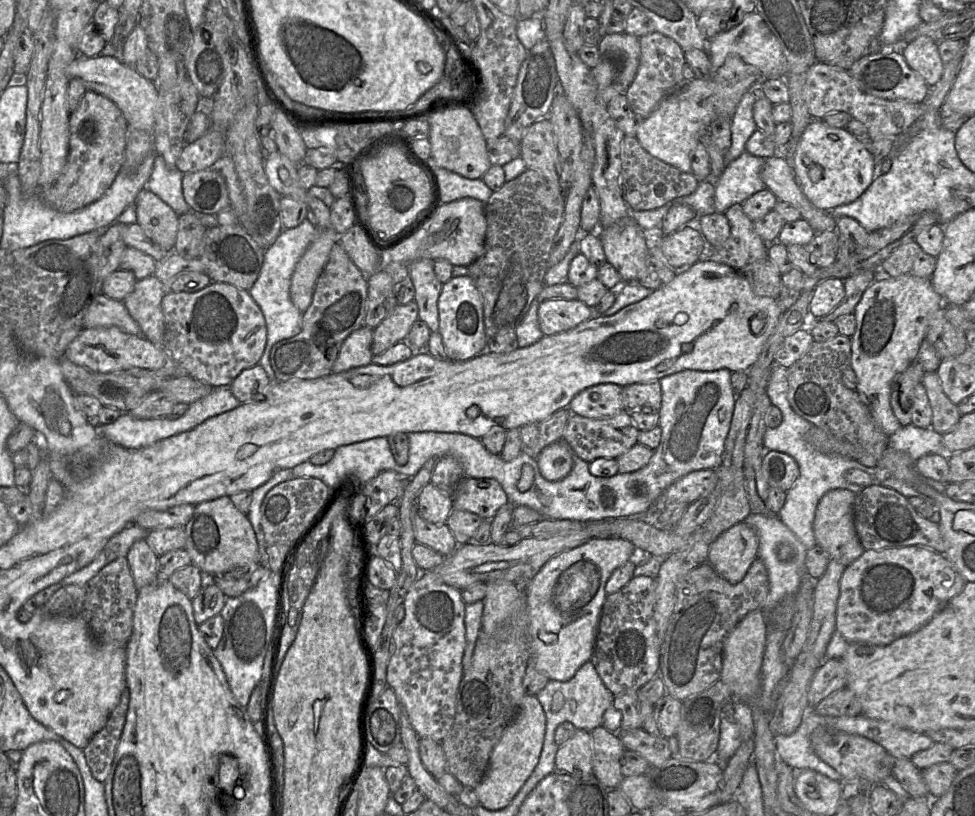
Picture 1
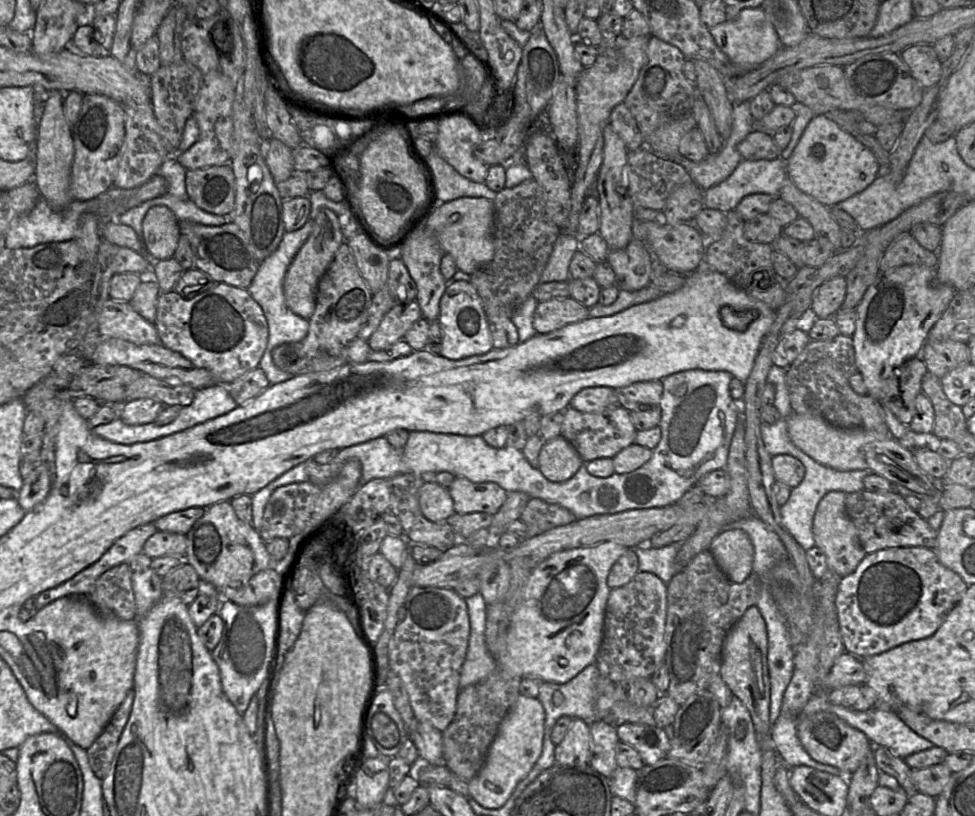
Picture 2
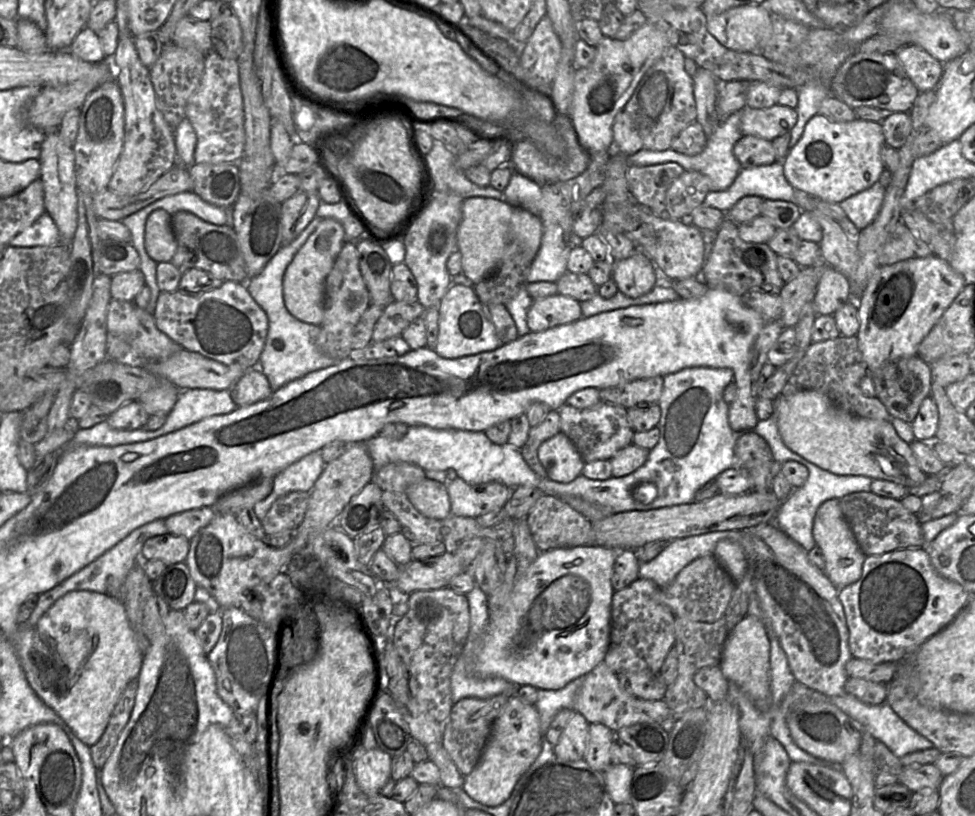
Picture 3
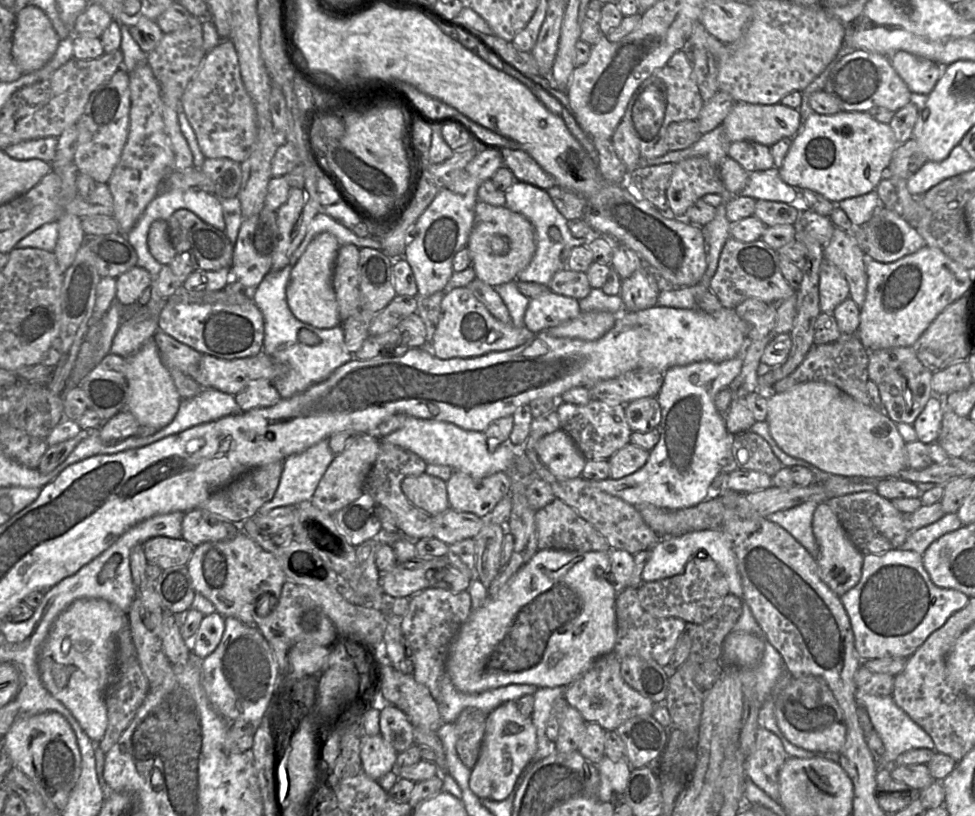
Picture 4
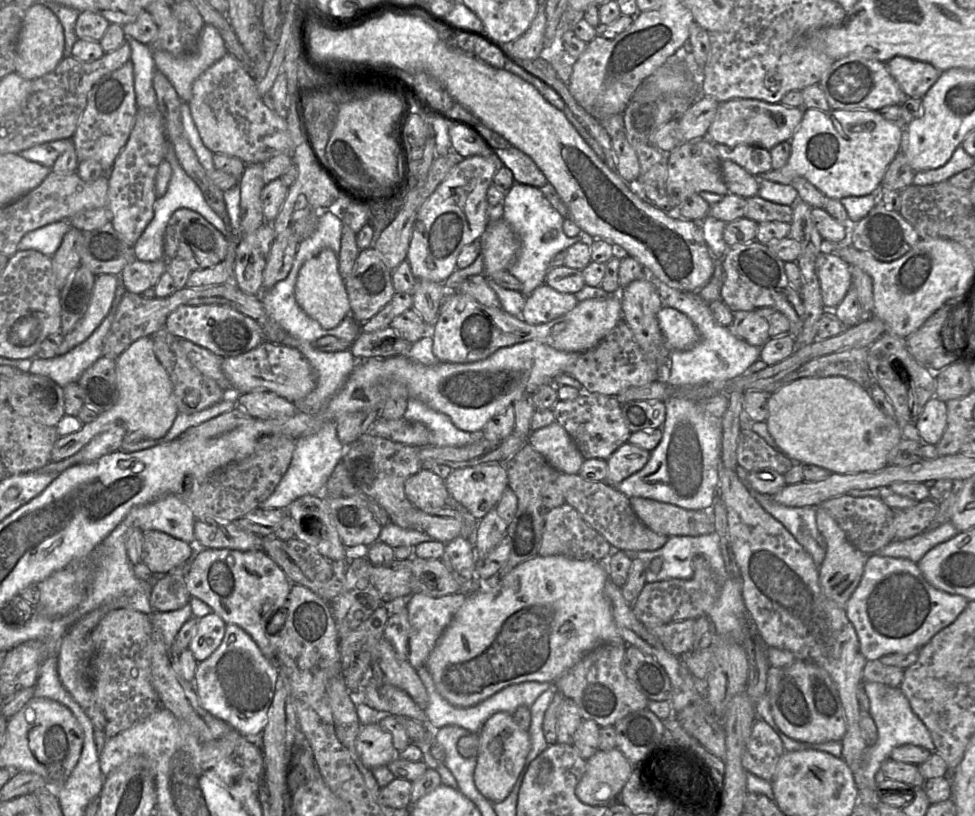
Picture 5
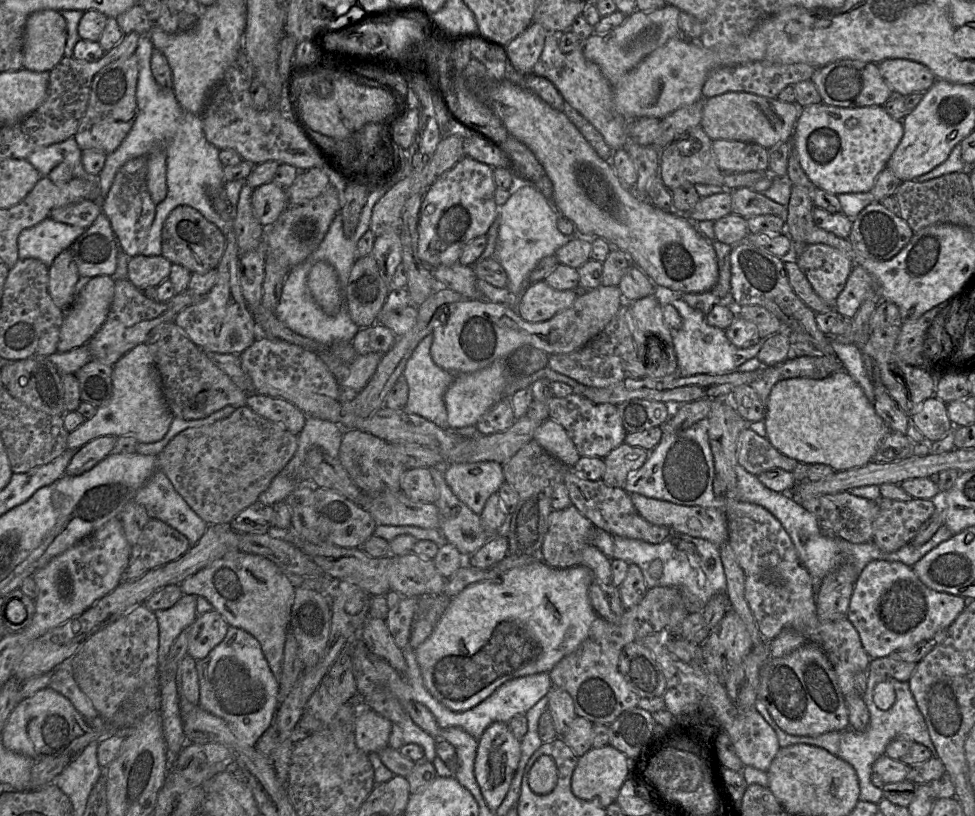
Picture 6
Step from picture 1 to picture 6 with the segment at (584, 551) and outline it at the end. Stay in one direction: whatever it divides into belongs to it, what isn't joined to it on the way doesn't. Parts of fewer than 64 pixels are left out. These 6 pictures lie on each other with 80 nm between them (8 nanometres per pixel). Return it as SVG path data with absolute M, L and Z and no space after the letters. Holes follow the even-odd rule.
M540 558L510 569L498 581L473 584L466 587L451 599L447 610L438 621L432 634L414 650L425 688L448 709L454 712L463 712L484 701L507 681L526 675L550 672L562 658L570 654L586 639L590 626L597 617L588 597L592 578L593 572L588 566L579 564L567 568L555 568L547 565Z

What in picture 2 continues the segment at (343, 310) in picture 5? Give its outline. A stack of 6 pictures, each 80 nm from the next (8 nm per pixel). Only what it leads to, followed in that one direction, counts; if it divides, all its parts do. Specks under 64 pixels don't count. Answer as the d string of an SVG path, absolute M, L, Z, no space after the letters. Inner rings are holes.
M322 208L316 216L312 233L294 257L284 278L285 301L293 313L307 320L311 318L315 311L318 283L344 241L338 215L331 209Z

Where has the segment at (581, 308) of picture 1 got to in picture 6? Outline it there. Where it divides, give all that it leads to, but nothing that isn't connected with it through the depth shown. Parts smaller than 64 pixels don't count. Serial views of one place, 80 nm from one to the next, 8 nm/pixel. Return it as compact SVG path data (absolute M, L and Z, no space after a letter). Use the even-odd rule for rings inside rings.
M540 280L523 291L518 299L517 312L527 322L543 322L569 308L576 296L576 290L556 290Z

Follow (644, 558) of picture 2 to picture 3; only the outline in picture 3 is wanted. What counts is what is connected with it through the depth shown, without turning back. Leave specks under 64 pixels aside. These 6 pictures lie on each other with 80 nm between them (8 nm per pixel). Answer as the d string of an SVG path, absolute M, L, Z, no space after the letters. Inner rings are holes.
M732 530L713 531L669 541L655 558L639 563L638 576L654 581L659 587L667 586L690 562L702 556L713 555L716 544L722 539L739 543L748 562L751 546L746 534Z

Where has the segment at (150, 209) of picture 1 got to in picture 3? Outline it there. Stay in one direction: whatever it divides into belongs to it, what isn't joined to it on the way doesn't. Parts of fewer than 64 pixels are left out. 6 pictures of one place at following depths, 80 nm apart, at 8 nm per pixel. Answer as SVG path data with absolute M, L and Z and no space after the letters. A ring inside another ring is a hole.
M163 209L151 212L144 232L145 250L156 263L170 262L178 243L172 227L172 216Z

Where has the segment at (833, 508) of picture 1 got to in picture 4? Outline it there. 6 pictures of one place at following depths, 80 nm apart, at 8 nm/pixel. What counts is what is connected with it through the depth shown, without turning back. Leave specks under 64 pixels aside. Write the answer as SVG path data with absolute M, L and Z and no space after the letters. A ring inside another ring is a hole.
M826 502L820 503L815 509L812 529L820 549L817 558L820 577L835 594L841 597L860 581L864 554L851 541L838 517Z

